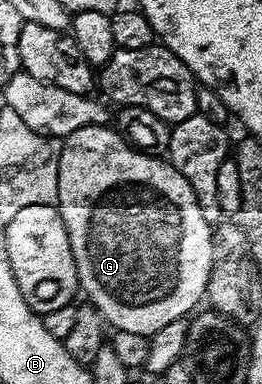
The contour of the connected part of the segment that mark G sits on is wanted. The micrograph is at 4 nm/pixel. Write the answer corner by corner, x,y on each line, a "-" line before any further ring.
111,125
83,126
78,128
78,132
63,139
58,164
58,196
55,205
66,224
70,248
74,252
76,275
80,277
79,289
83,293
84,290
88,293
87,301
96,307
96,311
104,317
105,323
109,327
151,336
154,332
158,332
158,328
166,328
166,324
170,324
170,320
178,320
191,315
201,305
199,302
202,302
208,293
208,281
212,267
213,227
206,220
206,216
202,216
202,208
198,204
190,184
167,161
129,146

